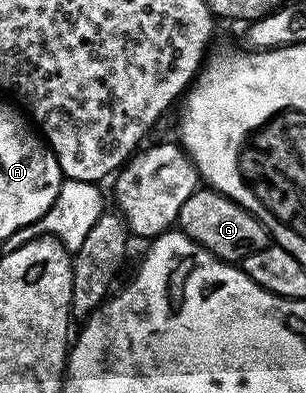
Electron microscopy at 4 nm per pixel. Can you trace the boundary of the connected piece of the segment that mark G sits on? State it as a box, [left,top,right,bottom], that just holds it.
[176,188,272,264]

